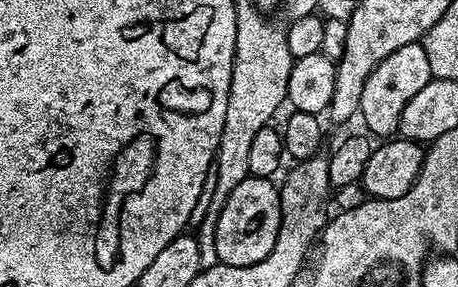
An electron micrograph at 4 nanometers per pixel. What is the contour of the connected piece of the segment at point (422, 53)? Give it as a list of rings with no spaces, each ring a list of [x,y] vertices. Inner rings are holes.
[[[424,43],[404,44],[399,46],[379,66],[371,70],[367,82],[363,82],[363,98],[359,109],[360,119],[365,119],[365,124],[370,128],[368,131],[377,138],[389,138],[397,132],[399,118],[403,118],[403,109],[407,107],[407,102],[427,86],[429,80],[434,79],[433,64],[427,62],[427,50]]]

